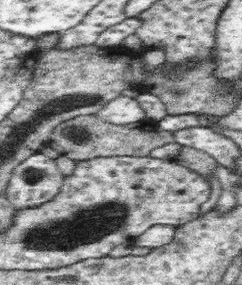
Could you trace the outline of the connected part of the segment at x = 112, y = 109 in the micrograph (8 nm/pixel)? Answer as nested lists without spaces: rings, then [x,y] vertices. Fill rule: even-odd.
[[[124,95],[117,96],[108,102],[97,112],[97,116],[114,125],[139,124],[146,120],[145,111],[139,106],[137,99]]]

